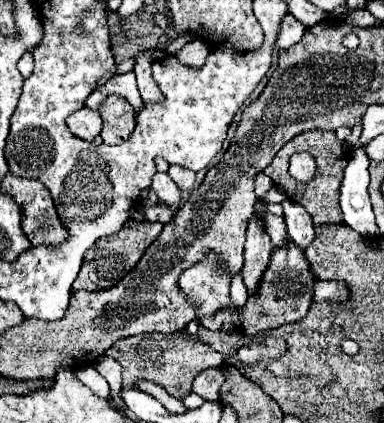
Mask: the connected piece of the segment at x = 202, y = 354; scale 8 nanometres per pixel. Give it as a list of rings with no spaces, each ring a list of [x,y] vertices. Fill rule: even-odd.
[[[138,334],[136,338],[122,338],[116,346],[108,348],[108,356],[112,356],[122,366],[124,376],[124,390],[134,388],[136,380],[150,380],[162,386],[170,396],[184,398],[190,394],[192,380],[196,374],[210,366],[220,366],[224,360],[222,356],[212,350],[210,346],[198,342],[196,338],[180,338],[178,334]]]

